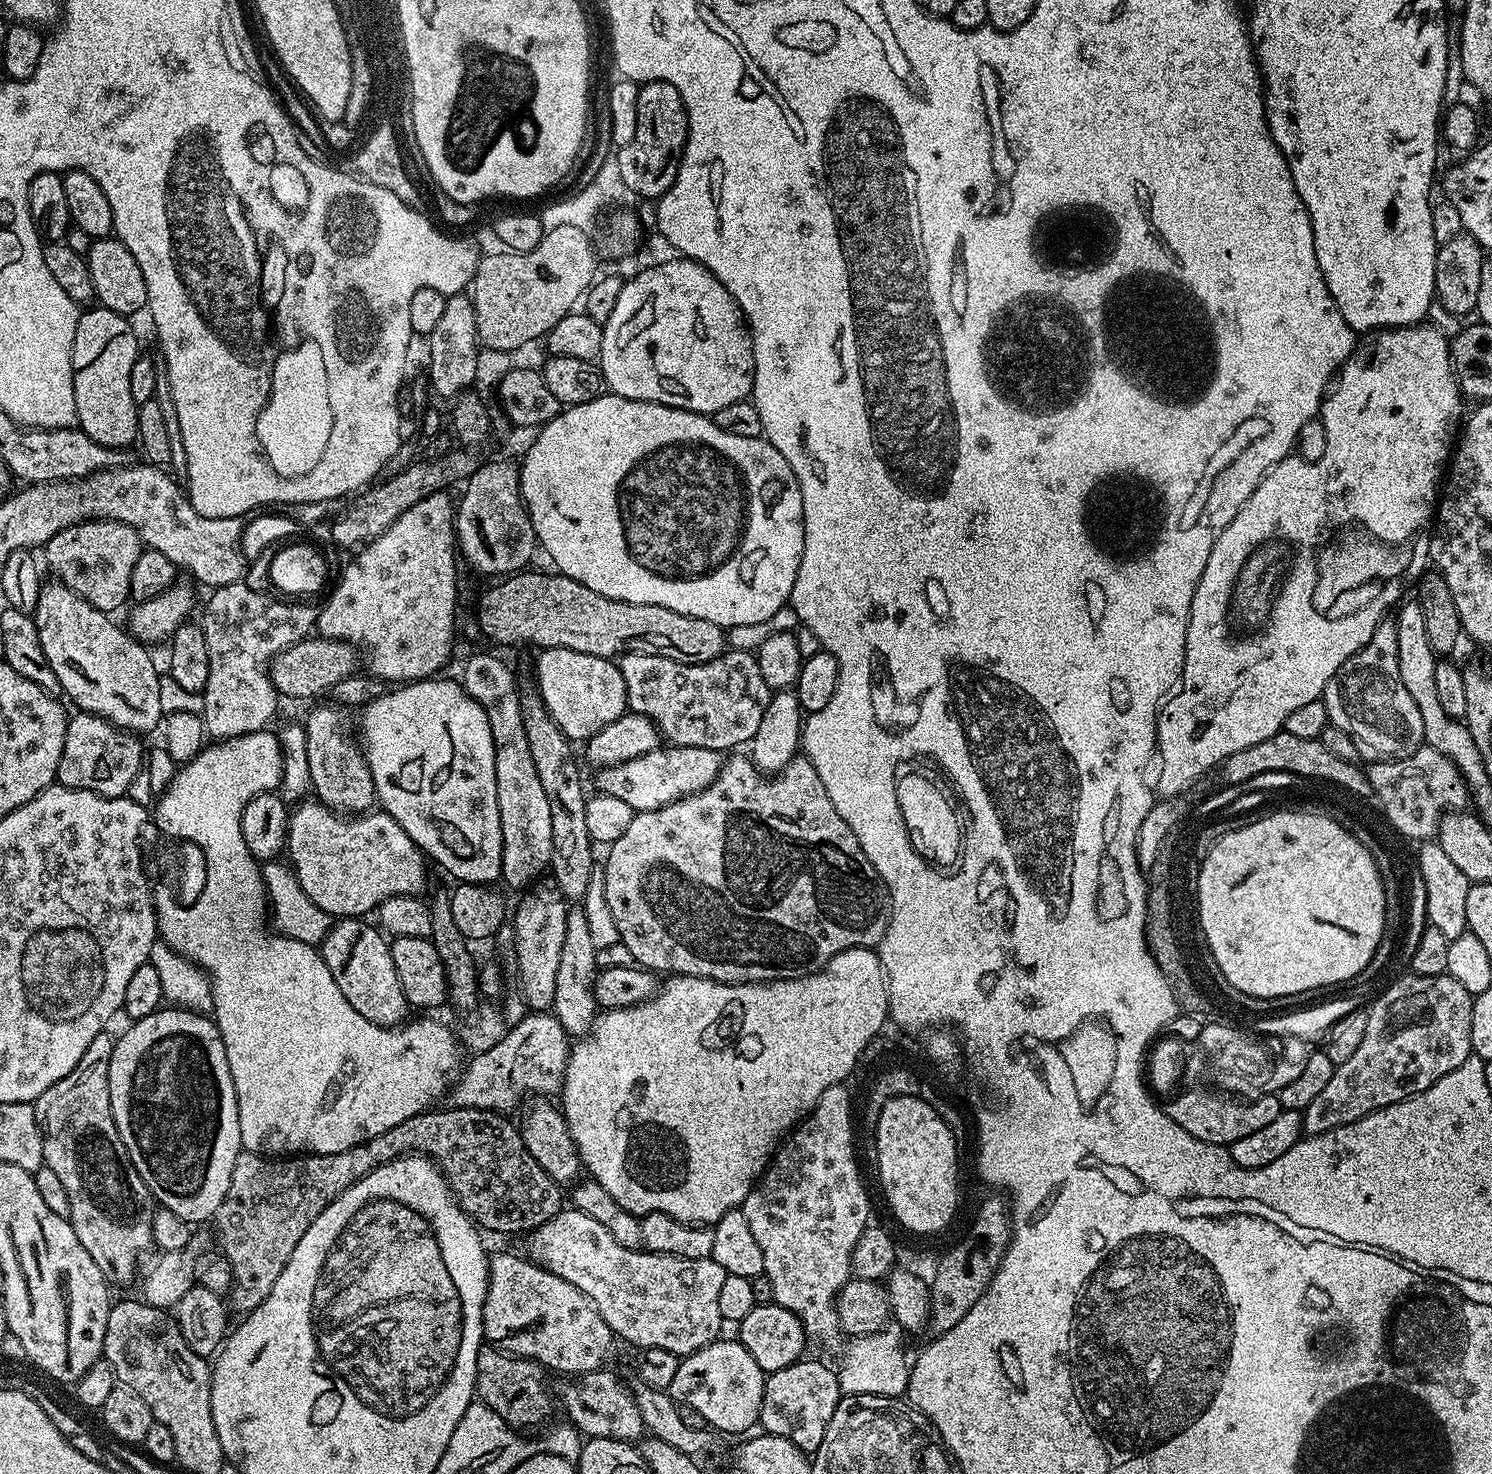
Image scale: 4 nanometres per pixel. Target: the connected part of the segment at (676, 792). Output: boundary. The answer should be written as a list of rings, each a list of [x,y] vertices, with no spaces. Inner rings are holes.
[[[661,746],[638,758],[630,758],[630,762],[622,762],[618,766],[599,769],[595,773],[597,789],[611,796],[620,796],[622,802],[628,803],[636,813],[653,812],[683,796],[701,792],[718,778],[725,757],[714,750],[706,750],[698,746]]]

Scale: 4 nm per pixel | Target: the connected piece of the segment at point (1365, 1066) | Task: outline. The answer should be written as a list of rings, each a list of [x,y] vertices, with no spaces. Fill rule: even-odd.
[[[1407,974],[1396,980],[1367,1009],[1368,1025],[1366,1035],[1362,1038],[1358,1050],[1346,1062],[1336,1065],[1336,1072],[1326,1085],[1326,1090],[1310,1102],[1303,1110],[1303,1135],[1317,1136],[1326,1134],[1326,1130],[1334,1130],[1338,1126],[1346,1126],[1350,1122],[1358,1122],[1358,1118],[1366,1118],[1366,1114],[1382,1110],[1391,1104],[1417,1096],[1422,1090],[1434,1086],[1438,1078],[1458,1070],[1466,1058],[1473,1055],[1470,1042],[1470,1014],[1472,1013],[1473,993],[1462,986],[1452,976],[1420,976]]]

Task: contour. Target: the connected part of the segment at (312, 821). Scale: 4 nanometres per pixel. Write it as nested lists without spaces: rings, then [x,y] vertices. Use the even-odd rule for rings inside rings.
[[[315,798],[305,799],[303,802],[297,803],[295,807],[291,809],[288,818],[286,856],[289,856],[287,859],[290,861],[290,867],[292,871],[295,872],[298,882],[302,886],[302,890],[306,890],[310,902],[314,902],[314,906],[326,910],[329,916],[333,918],[367,917],[369,913],[379,908],[380,903],[386,898],[390,898],[391,896],[420,896],[421,893],[423,893],[423,888],[428,884],[429,861],[426,859],[424,853],[420,851],[420,847],[412,841],[410,834],[406,834],[406,830],[402,830],[402,826],[398,826],[398,822],[394,822],[394,818],[390,818],[388,813],[383,810],[373,810],[363,814],[348,815],[328,808]]]

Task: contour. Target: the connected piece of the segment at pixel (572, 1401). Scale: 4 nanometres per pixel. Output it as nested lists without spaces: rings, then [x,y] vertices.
[[[609,1370],[582,1372],[573,1375],[560,1388],[558,1404],[564,1407],[567,1423],[578,1429],[584,1438],[610,1438],[636,1442],[645,1435],[644,1419],[636,1405],[636,1397],[620,1385],[620,1380]]]

